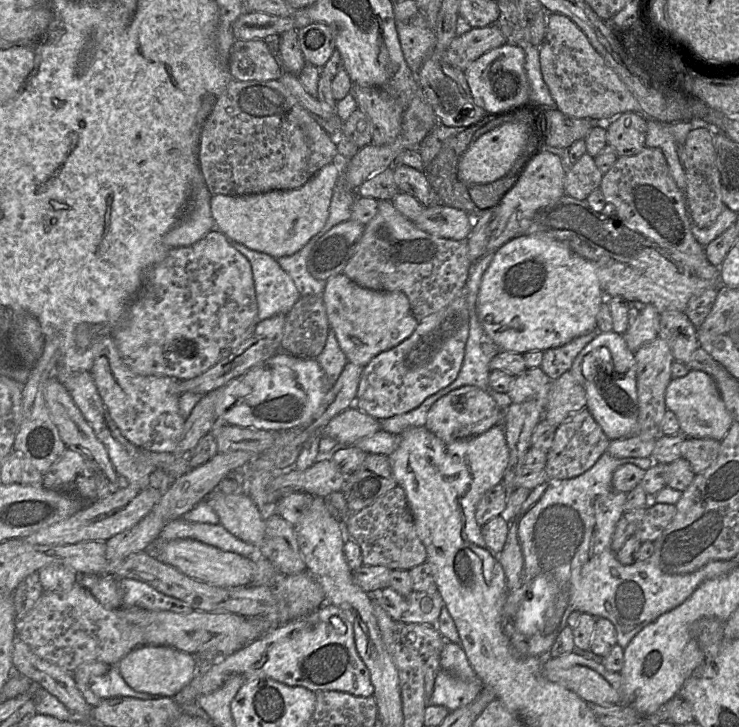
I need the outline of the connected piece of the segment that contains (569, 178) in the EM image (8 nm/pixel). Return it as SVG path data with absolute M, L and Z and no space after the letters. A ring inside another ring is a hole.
M585 153L572 166L566 168L564 189L566 195L578 200L586 200L592 191L600 187L603 175L594 158Z

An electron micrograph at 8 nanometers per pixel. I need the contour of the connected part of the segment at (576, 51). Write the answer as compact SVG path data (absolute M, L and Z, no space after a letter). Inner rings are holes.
M548 14L547 32L539 47L539 59L543 80L557 109L563 114L596 122L608 122L626 112L644 115L637 99L567 16Z

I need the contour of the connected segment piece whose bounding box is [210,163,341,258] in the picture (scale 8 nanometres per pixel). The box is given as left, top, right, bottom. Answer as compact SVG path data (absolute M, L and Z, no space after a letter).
M337 165L322 167L303 186L247 195L213 195L210 207L215 227L229 240L268 254L289 256L300 250L325 224L335 185L341 176Z

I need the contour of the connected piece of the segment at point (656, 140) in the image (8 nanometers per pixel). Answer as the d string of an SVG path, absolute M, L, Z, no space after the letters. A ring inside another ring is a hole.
M647 119L647 134L645 140L645 146L649 148L659 148L667 161L671 177L675 181L678 188L684 192L686 189L685 171L680 163L678 157L679 147L684 147L686 137L692 130L709 127L707 123L701 119L691 119L687 121L678 121L675 123L661 123L655 119Z

